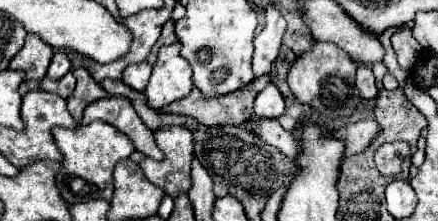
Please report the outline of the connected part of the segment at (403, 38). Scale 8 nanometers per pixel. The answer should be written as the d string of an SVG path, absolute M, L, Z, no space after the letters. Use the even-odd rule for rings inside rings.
M408 26L394 32L394 36L392 36L392 46L394 46L394 50L396 50L400 68L404 68L404 70L410 70L410 68L414 66L416 56L422 52L422 46L412 38L412 30L410 30Z

